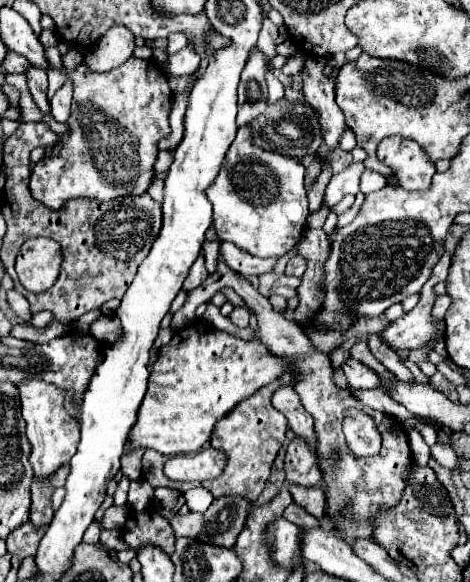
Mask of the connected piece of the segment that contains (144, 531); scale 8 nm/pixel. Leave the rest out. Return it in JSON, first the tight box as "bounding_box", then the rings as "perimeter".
{"bounding_box":[121,511,175,555],"perimeter":[[[145,511],[143,517],[129,517],[121,537],[133,551],[145,545],[159,547],[167,555],[173,555],[175,551],[175,537],[171,525],[157,511]]]}

